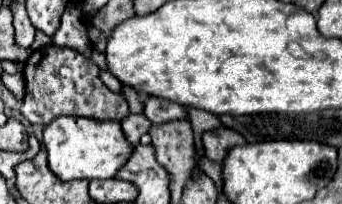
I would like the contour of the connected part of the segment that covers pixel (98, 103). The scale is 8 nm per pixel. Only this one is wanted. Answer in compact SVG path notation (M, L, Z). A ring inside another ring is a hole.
M47 45L39 51L33 51L25 61L25 99L21 113L29 123L47 125L59 115L77 115L97 121L121 121L129 115L129 107L123 95L111 93L105 83L99 79L99 67L77 53L75 49Z

